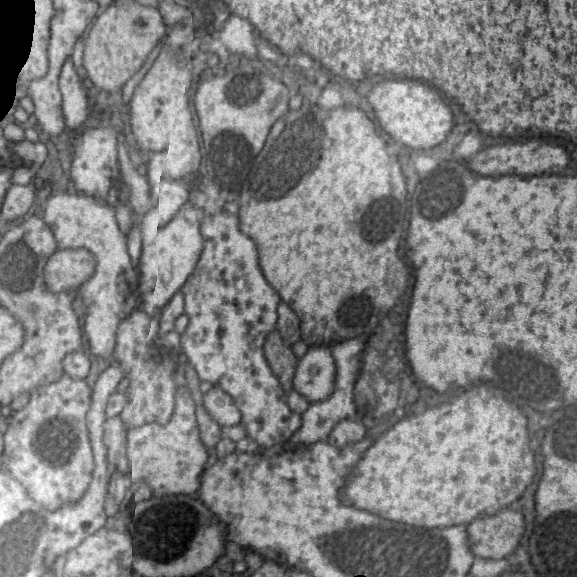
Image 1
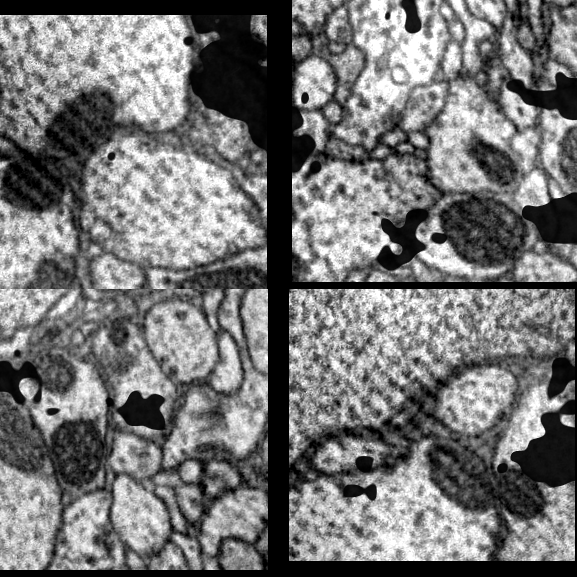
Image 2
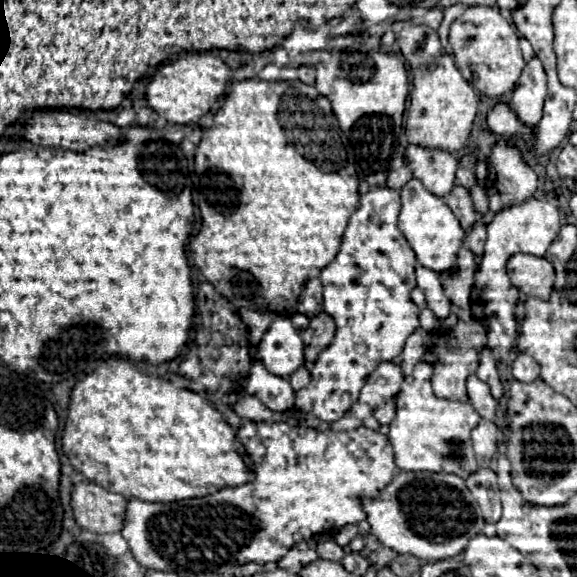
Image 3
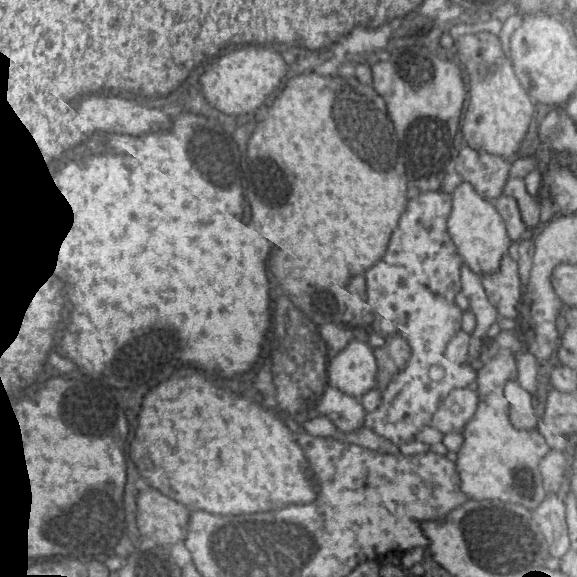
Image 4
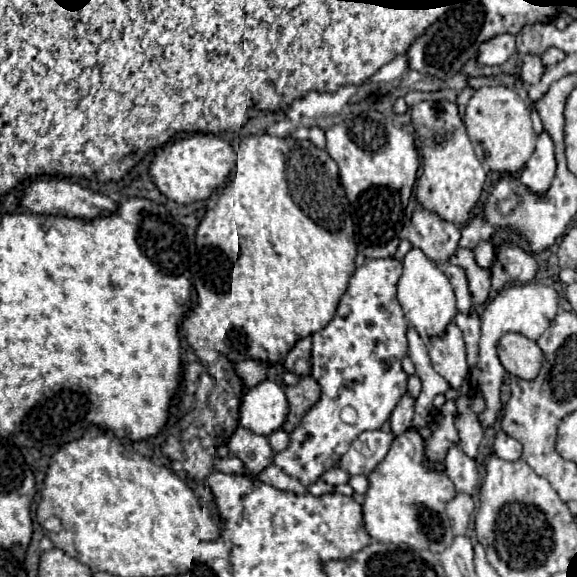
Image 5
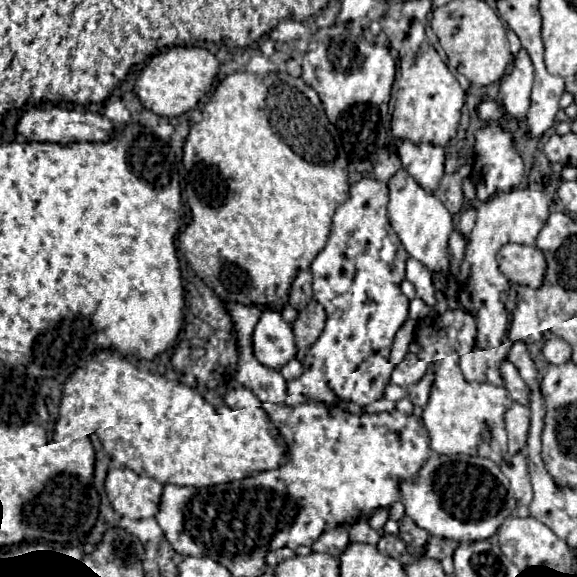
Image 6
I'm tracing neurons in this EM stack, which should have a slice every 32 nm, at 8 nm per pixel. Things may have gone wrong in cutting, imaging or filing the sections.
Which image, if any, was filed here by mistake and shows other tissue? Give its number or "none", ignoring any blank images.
none

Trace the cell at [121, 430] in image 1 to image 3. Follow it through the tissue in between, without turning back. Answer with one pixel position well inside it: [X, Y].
[484, 438]

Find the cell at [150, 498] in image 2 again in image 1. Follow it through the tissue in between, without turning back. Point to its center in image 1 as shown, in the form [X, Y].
[168, 256]

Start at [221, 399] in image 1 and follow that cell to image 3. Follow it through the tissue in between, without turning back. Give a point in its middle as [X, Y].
[380, 388]

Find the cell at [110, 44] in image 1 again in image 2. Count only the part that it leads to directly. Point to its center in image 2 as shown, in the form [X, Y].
[177, 332]

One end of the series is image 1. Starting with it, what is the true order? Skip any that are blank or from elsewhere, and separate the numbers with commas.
1, 6, 3, 4, 5, 2

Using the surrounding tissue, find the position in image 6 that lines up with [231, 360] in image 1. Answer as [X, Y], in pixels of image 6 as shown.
[358, 328]

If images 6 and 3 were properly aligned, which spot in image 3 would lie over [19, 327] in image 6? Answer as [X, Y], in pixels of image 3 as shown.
[30, 333]

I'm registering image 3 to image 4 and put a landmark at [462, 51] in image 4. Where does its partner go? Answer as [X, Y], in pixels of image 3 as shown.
[403, 45]

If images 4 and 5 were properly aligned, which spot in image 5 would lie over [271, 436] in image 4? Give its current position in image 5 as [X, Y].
[179, 502]

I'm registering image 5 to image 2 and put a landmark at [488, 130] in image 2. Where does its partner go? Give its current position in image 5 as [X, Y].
[427, 485]

